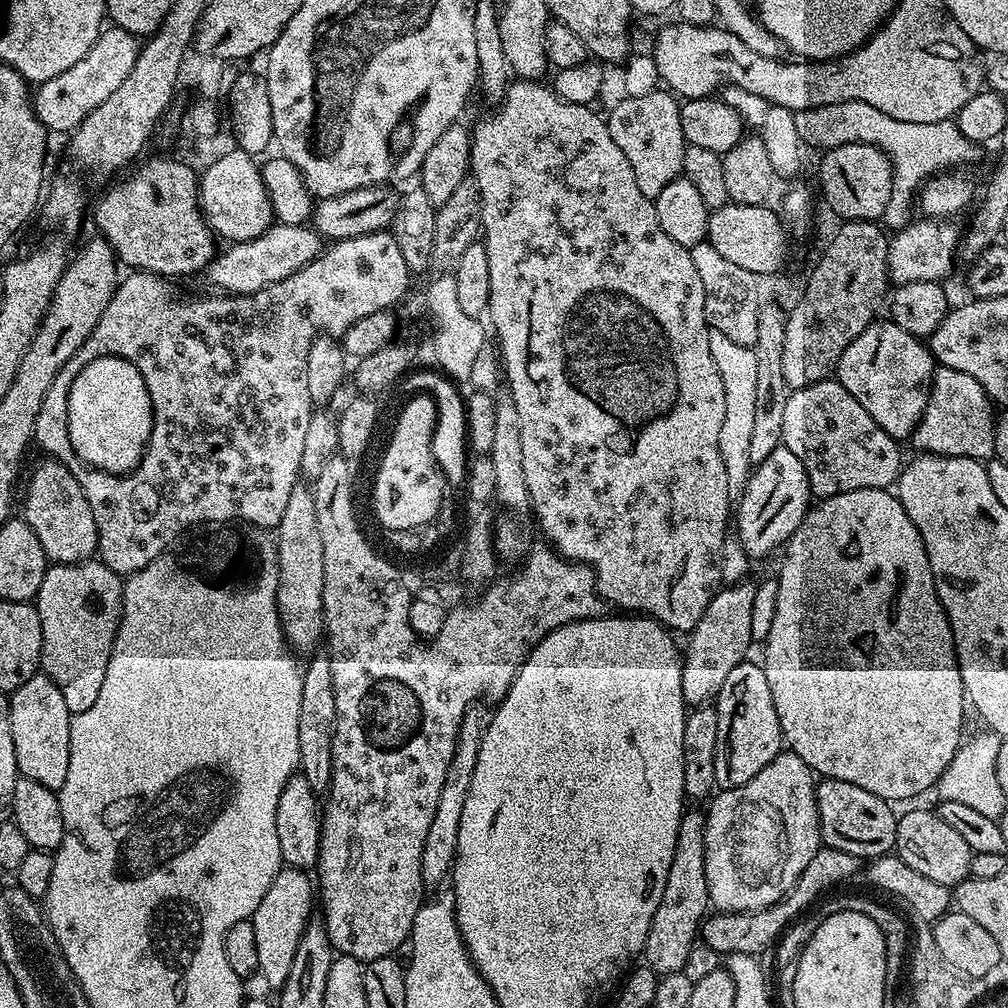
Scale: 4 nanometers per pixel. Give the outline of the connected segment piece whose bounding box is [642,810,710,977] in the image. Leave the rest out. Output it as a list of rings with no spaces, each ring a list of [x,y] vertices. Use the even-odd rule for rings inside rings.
[[[685,811],[680,817],[678,842],[674,842],[674,858],[670,862],[670,874],[666,874],[666,890],[662,890],[662,902],[654,910],[648,937],[642,953],[647,967],[657,977],[683,972],[689,966],[692,947],[702,932],[702,925],[709,911],[706,864],[704,862],[704,817],[705,813]]]

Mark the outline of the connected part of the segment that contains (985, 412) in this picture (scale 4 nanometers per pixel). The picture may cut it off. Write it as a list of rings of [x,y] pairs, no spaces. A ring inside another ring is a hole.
[[[937,367],[936,373],[932,375],[932,389],[926,410],[912,432],[910,444],[921,453],[933,456],[965,456],[971,460],[987,461],[996,450],[996,416],[992,408],[994,404],[988,399],[986,390],[974,382],[970,374],[962,374],[962,370]]]

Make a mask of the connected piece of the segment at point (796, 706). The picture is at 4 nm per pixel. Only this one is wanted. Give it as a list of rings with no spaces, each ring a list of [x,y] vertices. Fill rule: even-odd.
[[[867,488],[829,496],[817,504],[820,504],[817,508],[816,505],[809,507],[798,530],[794,530],[787,544],[783,545],[784,561],[780,564],[780,576],[778,575],[776,580],[780,604],[774,606],[774,622],[770,622],[770,636],[762,642],[762,667],[766,674],[766,682],[770,682],[770,694],[774,694],[774,710],[778,710],[778,722],[784,735],[784,744],[787,751],[798,754],[798,758],[802,758],[802,762],[806,762],[806,766],[810,766],[817,777],[854,782],[854,786],[862,786],[862,790],[870,790],[870,794],[878,794],[878,798],[889,802],[908,800],[911,796],[922,795],[927,788],[935,789],[965,735],[966,697],[962,686],[962,674],[956,661],[950,622],[936,593],[930,558],[926,558],[922,534],[918,534],[918,526],[910,522],[910,514],[906,514],[899,496],[887,488]],[[783,620],[784,640],[779,636]]]

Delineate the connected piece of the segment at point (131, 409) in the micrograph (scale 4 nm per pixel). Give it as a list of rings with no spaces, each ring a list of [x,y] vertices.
[[[103,356],[75,378],[67,398],[67,426],[75,454],[87,467],[127,475],[140,464],[152,436],[153,406],[141,372],[129,360]]]

